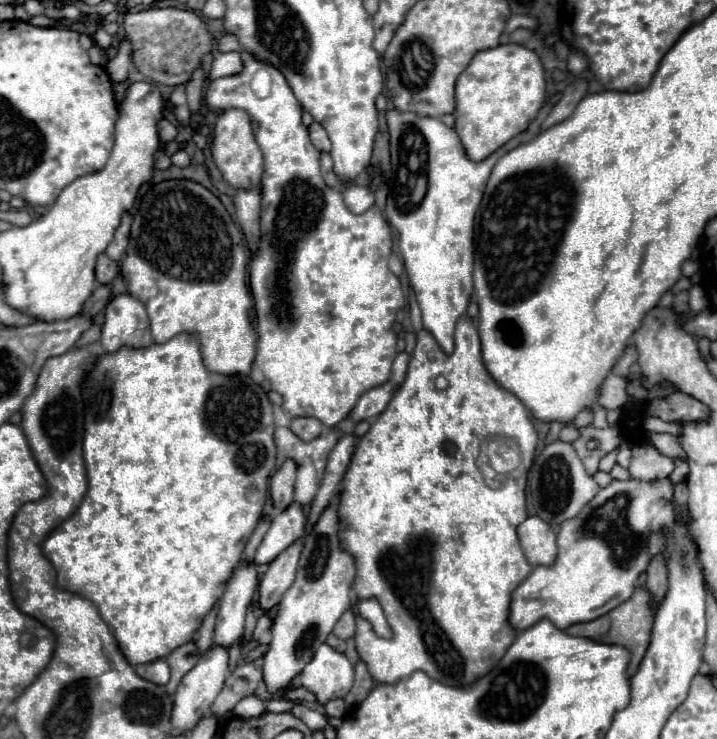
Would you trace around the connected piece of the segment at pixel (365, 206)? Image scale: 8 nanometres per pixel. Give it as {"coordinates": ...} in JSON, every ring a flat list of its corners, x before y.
{"coordinates":[[351,184,349,188,343,190,343,200,345,200,345,206,353,214,363,214,365,210,369,210,375,204,373,192,369,188,357,186,357,184]]}

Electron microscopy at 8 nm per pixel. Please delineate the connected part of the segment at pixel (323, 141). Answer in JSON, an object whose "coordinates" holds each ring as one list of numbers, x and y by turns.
{"coordinates":[[313,122,313,124,309,126,309,138,311,138,311,142,315,144,315,148,317,148,319,152,329,152,329,150,331,150,329,136,327,136,327,132,325,132,325,128,323,128,321,124]]}

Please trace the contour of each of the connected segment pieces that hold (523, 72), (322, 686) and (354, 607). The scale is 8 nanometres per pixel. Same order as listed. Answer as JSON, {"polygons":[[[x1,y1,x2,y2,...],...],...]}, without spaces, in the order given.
{"polygons":[[[519,44,481,50,459,74,455,84,455,130,467,156,485,160,505,142,523,132,545,102,545,70,537,54]],[[321,644,301,672,303,686,315,694,317,704,345,698,353,686,353,664,345,654]],[[367,598,367,600,357,600,351,604,351,612,361,616,363,620,367,620,373,626,373,632,381,638,391,638,393,632,387,624,387,618,383,614,381,604,375,598]]]}

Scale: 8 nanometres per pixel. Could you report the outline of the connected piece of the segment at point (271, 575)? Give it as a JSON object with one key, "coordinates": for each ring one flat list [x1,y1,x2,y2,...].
{"coordinates":[[303,538,297,540,295,544,291,544,285,552,281,552,277,556,277,560,271,562,267,572,263,574,263,578,259,582,259,606,265,612,269,612,275,604,279,604,283,594,287,592,287,588,293,584,301,548,303,548]]}

